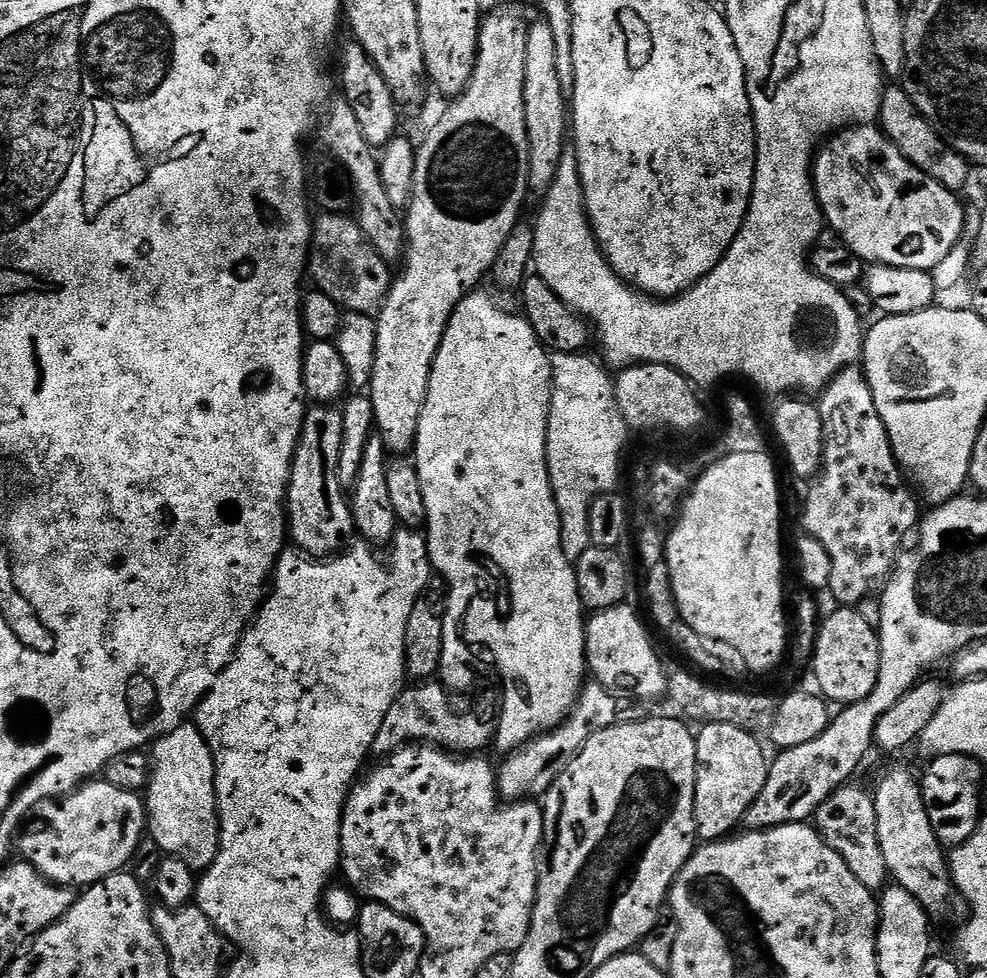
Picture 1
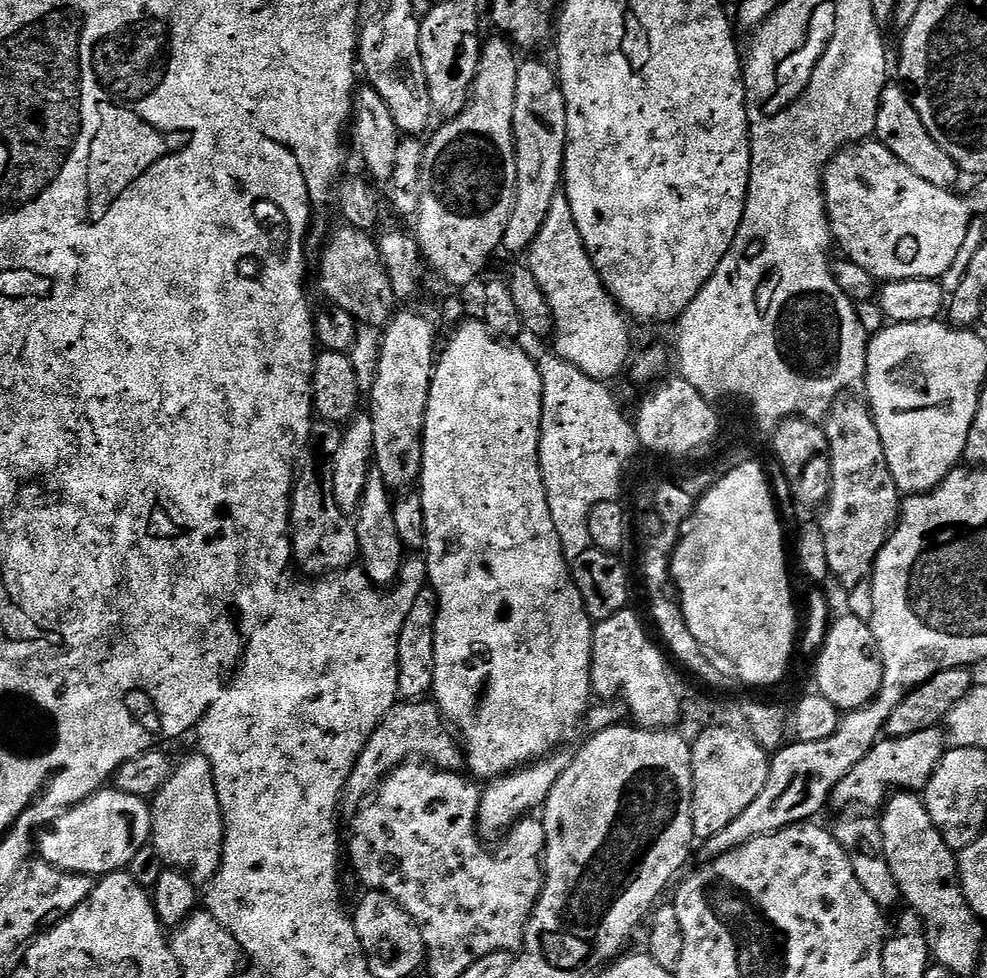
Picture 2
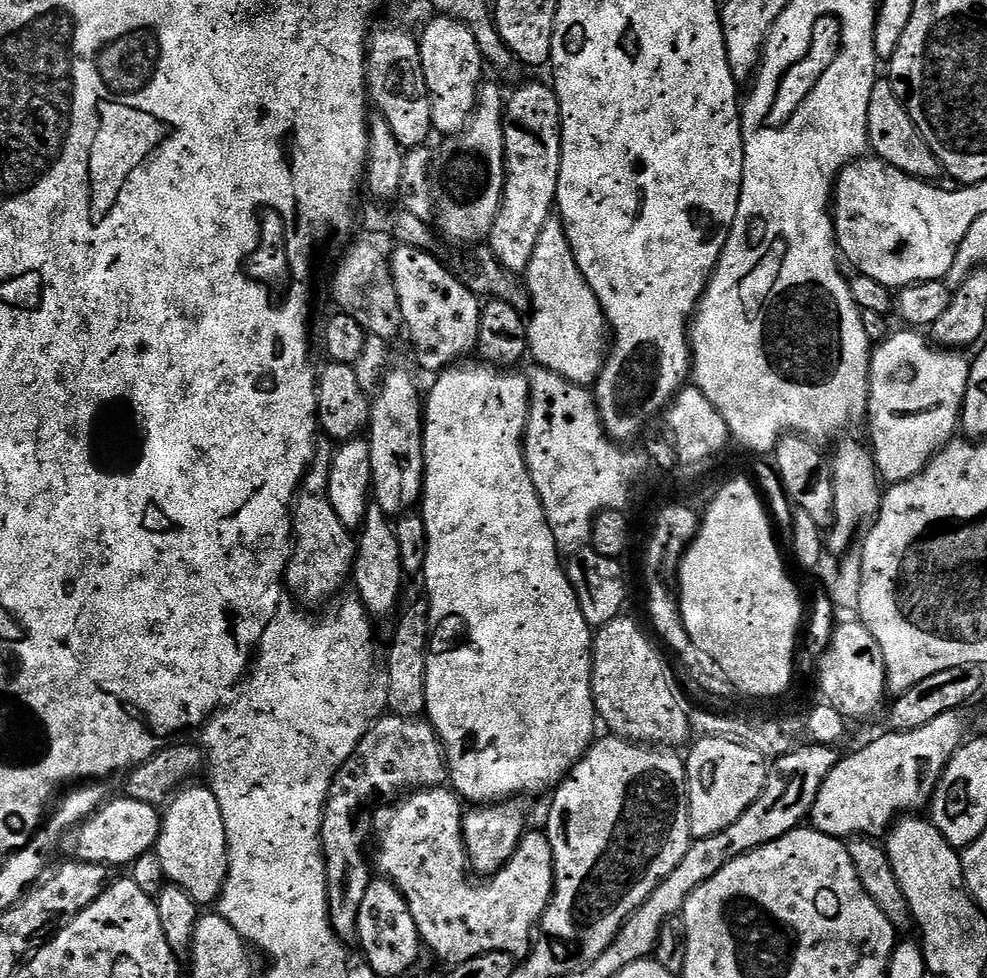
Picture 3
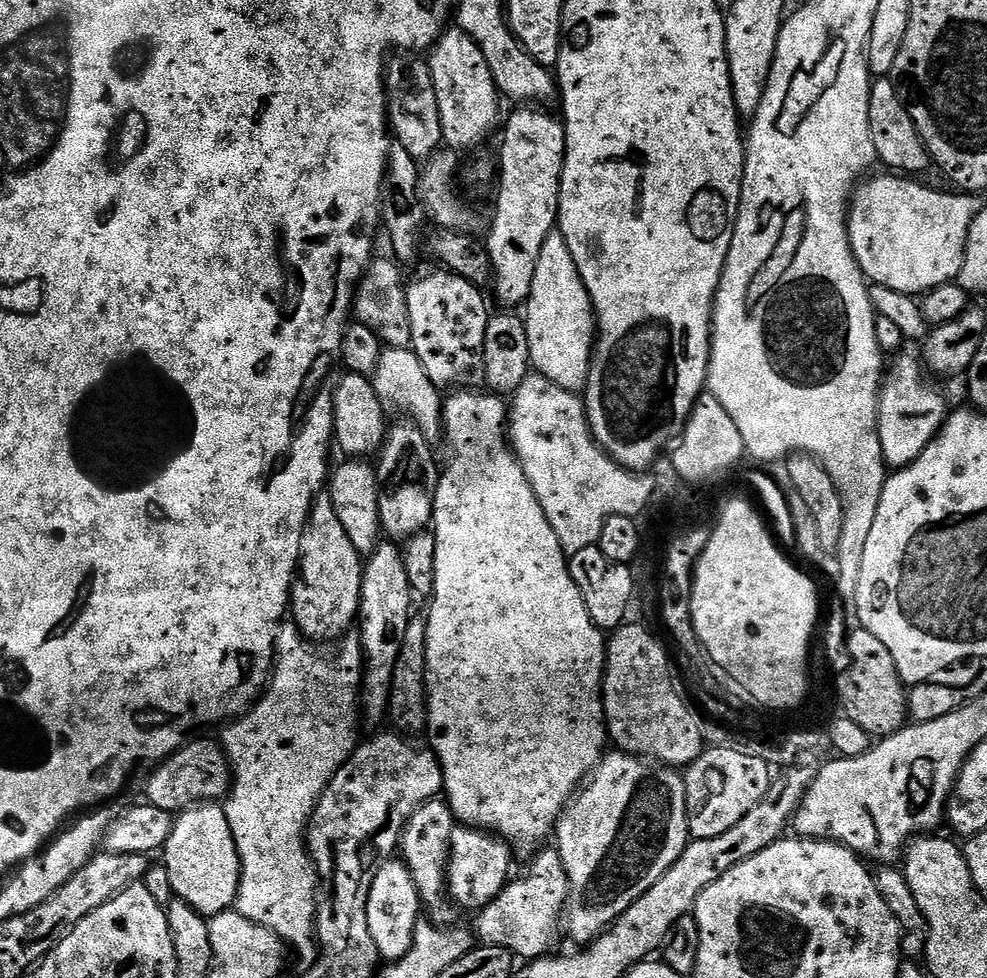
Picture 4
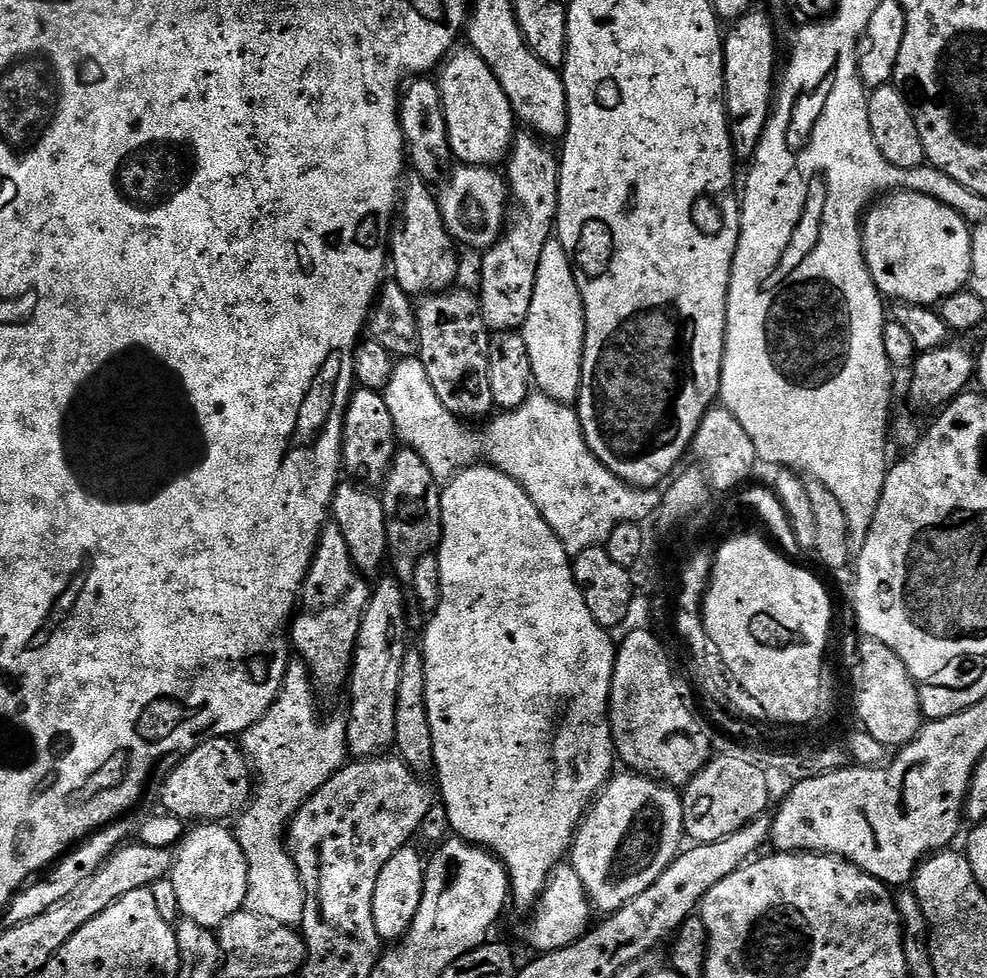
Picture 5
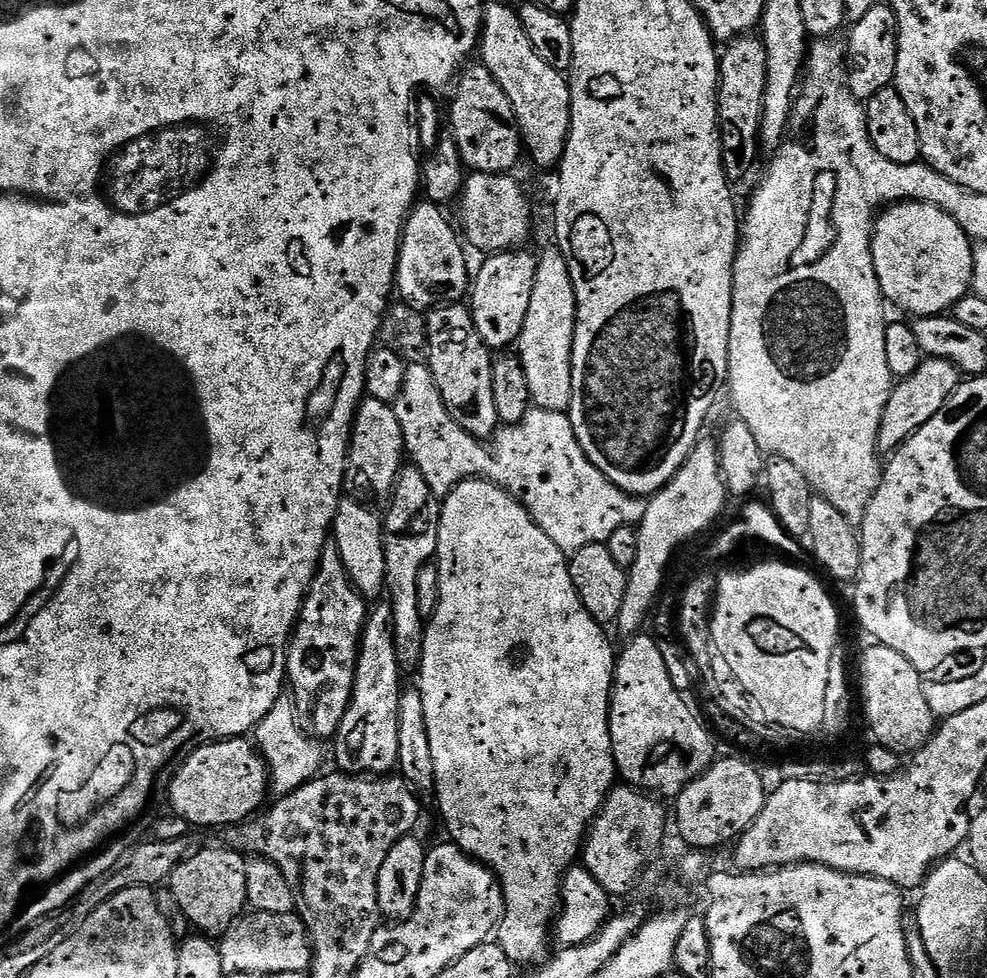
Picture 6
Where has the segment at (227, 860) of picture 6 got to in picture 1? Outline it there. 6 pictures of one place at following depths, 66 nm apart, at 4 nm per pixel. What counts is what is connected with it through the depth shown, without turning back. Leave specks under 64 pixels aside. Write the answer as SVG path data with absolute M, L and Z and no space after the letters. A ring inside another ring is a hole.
M185 722L151 745L150 779L142 799L147 835L152 836L161 853L203 874L220 849L220 816L216 812L214 758L195 723Z

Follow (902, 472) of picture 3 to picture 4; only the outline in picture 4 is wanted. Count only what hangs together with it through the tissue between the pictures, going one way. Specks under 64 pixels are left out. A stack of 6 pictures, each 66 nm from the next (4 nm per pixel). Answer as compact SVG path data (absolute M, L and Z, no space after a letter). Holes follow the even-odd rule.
M900 354L891 361L886 375L882 380L880 409L876 429L882 442L884 463L889 469L899 470L907 464L913 464L929 442L940 432L950 411L944 405L944 396L936 388L924 384L925 373L919 359ZM921 372L921 373L920 373ZM924 375L924 376L923 376Z

